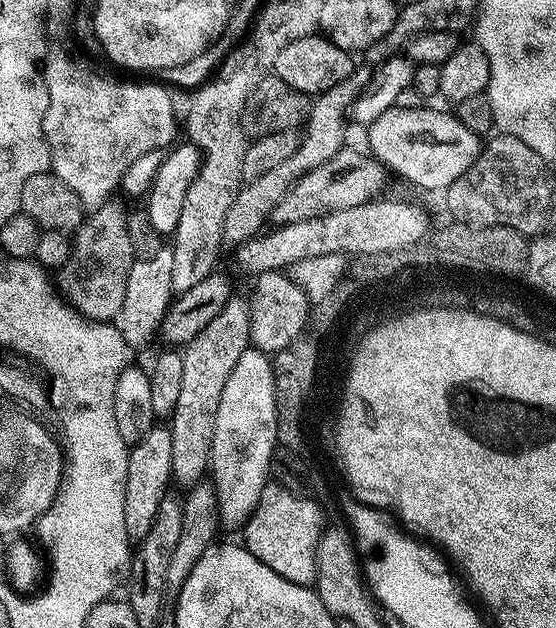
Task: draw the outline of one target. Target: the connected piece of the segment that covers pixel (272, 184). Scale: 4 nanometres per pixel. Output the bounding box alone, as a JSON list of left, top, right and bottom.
[223,66,372,249]

